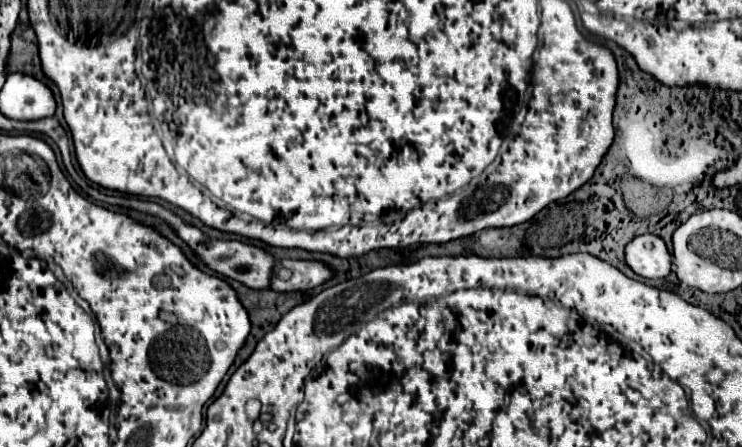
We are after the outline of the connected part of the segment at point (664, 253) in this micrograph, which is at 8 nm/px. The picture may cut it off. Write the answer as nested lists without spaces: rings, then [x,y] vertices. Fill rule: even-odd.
[[[656,235],[634,237],[624,249],[626,265],[644,279],[664,279],[670,273],[672,257]]]

